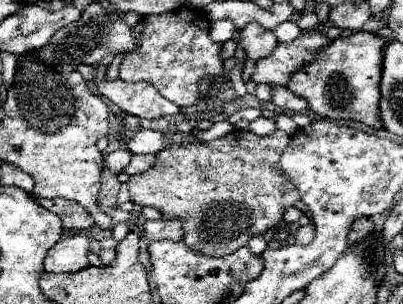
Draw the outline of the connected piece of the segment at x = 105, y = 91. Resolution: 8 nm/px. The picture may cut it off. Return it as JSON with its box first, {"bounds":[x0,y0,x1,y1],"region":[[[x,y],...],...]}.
{"bounds":[93,68,179,120],"region":[[[109,68],[99,70],[95,74],[93,84],[103,98],[111,100],[127,114],[147,118],[147,120],[163,118],[169,114],[179,114],[179,106],[175,106],[173,102],[163,98],[151,84],[147,84],[147,82],[131,84],[131,82],[123,82],[119,78],[109,80],[107,72],[109,72]]]}

